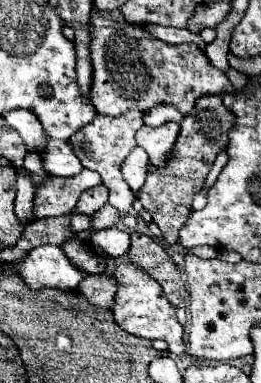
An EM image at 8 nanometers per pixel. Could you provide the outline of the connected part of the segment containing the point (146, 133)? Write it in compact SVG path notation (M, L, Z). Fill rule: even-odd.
M165 122L159 128L143 126L137 132L137 144L145 148L153 164L165 164L165 160L169 160L171 156L173 144L177 142L177 132L179 132L177 122Z

